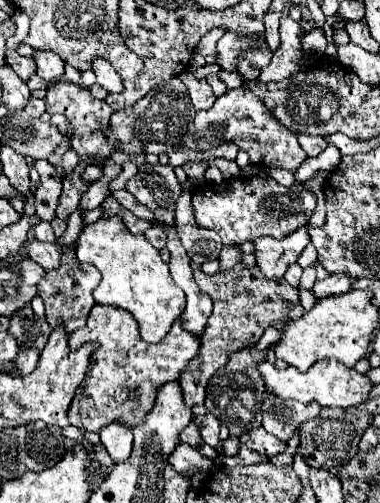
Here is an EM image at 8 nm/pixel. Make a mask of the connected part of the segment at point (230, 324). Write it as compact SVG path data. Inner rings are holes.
M236 264L232 270L218 272L212 276L204 274L202 270L194 270L194 280L204 292L210 294L214 302L214 312L208 320L198 354L192 358L190 366L186 366L180 376L180 382L184 386L184 402L188 408L204 404L206 384L210 376L228 362L230 354L254 346L272 322L282 322L284 318L296 320L304 314L298 302L298 288L290 286L284 278L266 280L266 276L256 266L244 268L242 264Z

